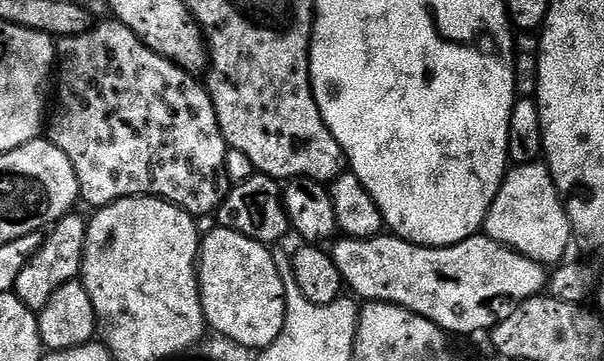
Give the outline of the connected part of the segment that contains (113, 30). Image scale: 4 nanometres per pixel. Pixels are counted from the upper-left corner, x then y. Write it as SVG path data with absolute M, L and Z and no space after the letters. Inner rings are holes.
M110 22L107 28L95 27L82 36L66 38L60 44L60 63L56 68L56 92L58 88L58 101L53 101L52 115L48 120L48 139L50 143L62 150L68 156L68 162L72 162L72 170L76 170L80 196L83 201L91 204L91 209L99 210L115 204L117 200L126 200L130 196L150 196L155 200L166 200L169 204L175 204L187 214L195 218L201 218L209 214L217 213L218 207L224 199L224 189L227 187L226 178L226 153L228 145L224 134L220 130L218 115L214 104L210 101L210 93L205 87L199 86L194 93L186 86L193 76L181 65L167 59L162 53L154 52L146 44L142 43L137 34L126 28L123 24Z

